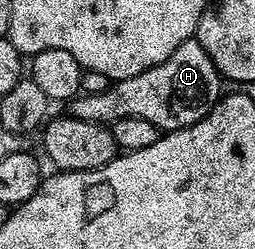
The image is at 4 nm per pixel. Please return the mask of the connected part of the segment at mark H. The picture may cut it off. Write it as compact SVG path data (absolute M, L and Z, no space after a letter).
M197 37L184 40L164 64L156 64L148 68L148 72L140 72L140 76L128 76L117 79L104 92L95 94L79 93L68 103L69 117L88 120L95 124L109 124L125 118L148 120L148 124L156 124L160 132L169 132L188 128L204 116L212 112L212 108L223 97L224 79L219 74L216 64L204 52Z

